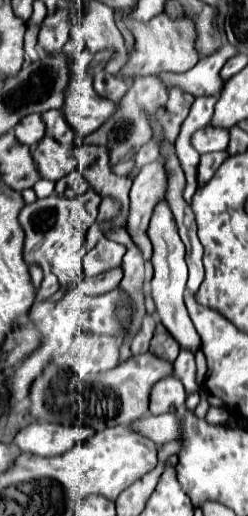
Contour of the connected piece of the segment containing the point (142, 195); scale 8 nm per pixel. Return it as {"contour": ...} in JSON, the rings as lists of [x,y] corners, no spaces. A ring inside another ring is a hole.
{"contour":[[[162,159],[148,163],[136,175],[130,189],[130,211],[126,217],[126,231],[134,245],[144,253],[144,259],[150,259],[152,245],[146,235],[146,227],[152,215],[154,205],[164,199],[166,193],[166,171]]]}

